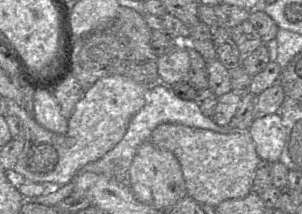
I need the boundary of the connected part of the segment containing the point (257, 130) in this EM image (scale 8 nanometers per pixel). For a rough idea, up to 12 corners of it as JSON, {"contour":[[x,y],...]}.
{"contour":[[279,113],[248,129],[261,160],[276,163],[285,144]]}

